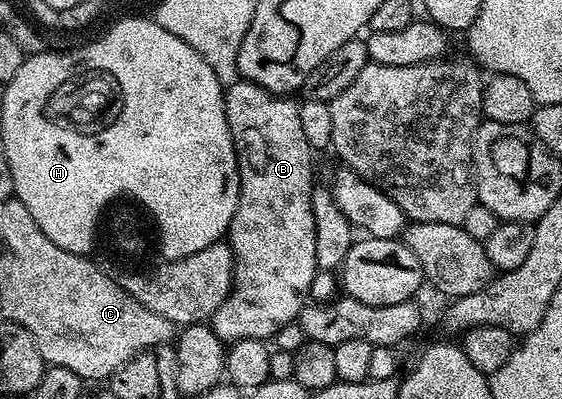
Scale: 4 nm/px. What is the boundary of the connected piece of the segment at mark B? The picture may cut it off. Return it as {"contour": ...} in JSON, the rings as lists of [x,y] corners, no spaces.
{"contour":[[[239,79],[234,85],[227,85],[224,89],[226,99],[226,122],[230,128],[232,135],[232,143],[234,150],[238,156],[238,174],[240,175],[240,191],[238,192],[238,206],[234,212],[234,218],[230,220],[230,228],[228,230],[228,244],[230,250],[234,252],[234,288],[230,290],[228,299],[224,299],[224,303],[220,303],[220,307],[214,313],[212,318],[212,328],[216,331],[216,335],[224,343],[233,343],[240,339],[260,339],[266,341],[273,338],[291,323],[299,320],[299,313],[311,300],[310,288],[312,287],[312,279],[319,273],[319,267],[316,263],[316,223],[312,215],[312,195],[316,188],[314,182],[314,165],[310,162],[312,150],[308,139],[304,139],[304,127],[300,127],[300,111],[298,110],[299,102],[291,99],[286,95],[270,93],[264,87],[260,87],[256,83],[245,79]]]}

